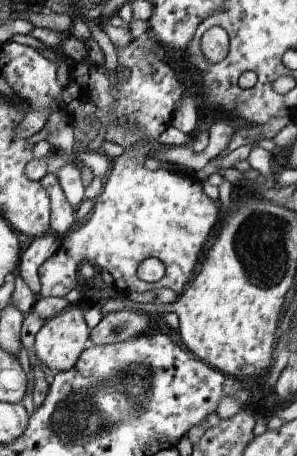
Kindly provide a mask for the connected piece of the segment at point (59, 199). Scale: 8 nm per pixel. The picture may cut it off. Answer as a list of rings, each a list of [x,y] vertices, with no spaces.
[[[54,173],[44,175],[38,182],[46,190],[51,202],[50,222],[52,230],[56,234],[65,234],[66,236],[79,223],[76,216],[77,208],[66,200],[60,181]]]

